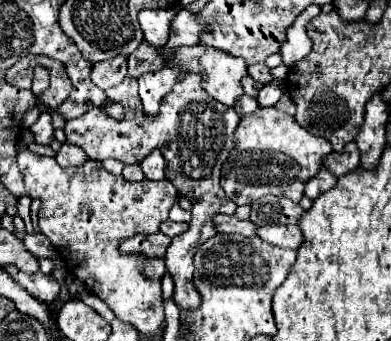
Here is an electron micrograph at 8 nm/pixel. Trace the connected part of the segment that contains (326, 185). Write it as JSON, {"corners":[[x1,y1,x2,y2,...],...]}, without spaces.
{"corners":[[321,168,321,172,313,180,309,180,309,184,305,186,305,196,315,200,321,192,331,190,335,184,337,184,337,178,327,168]]}

